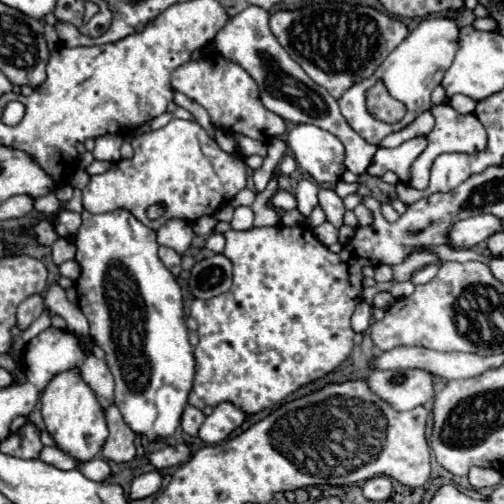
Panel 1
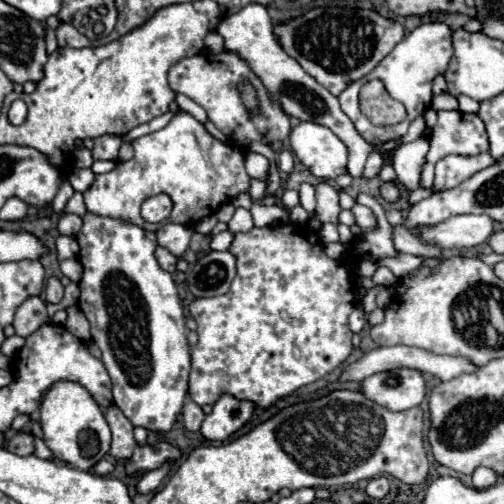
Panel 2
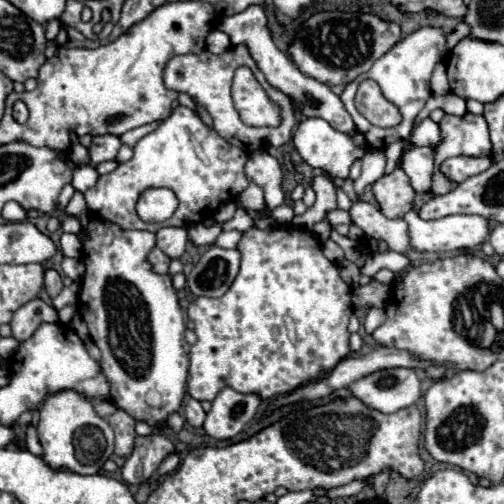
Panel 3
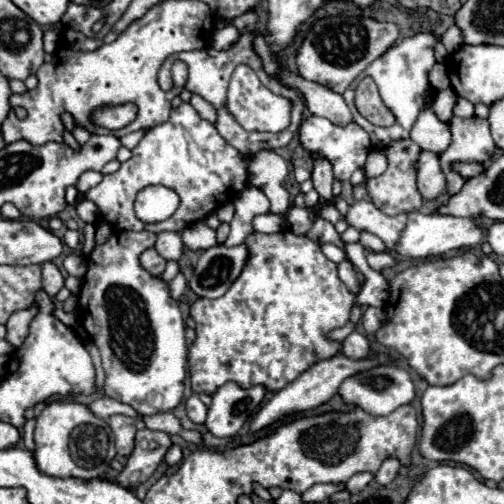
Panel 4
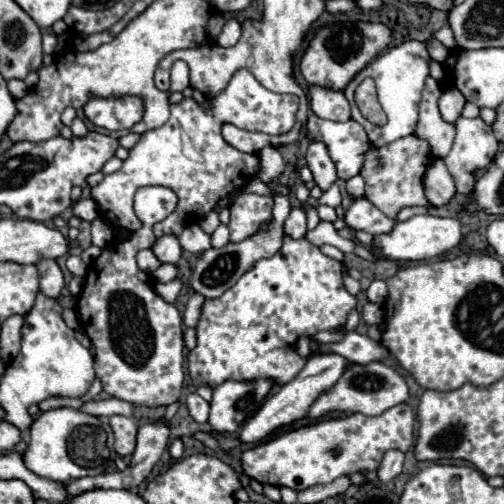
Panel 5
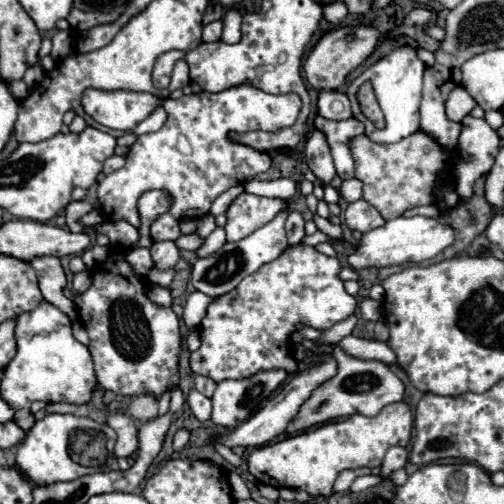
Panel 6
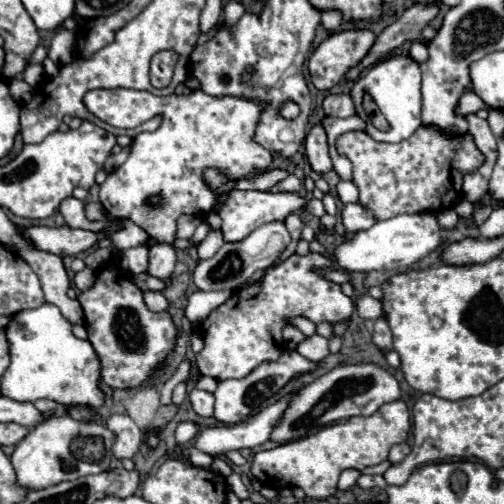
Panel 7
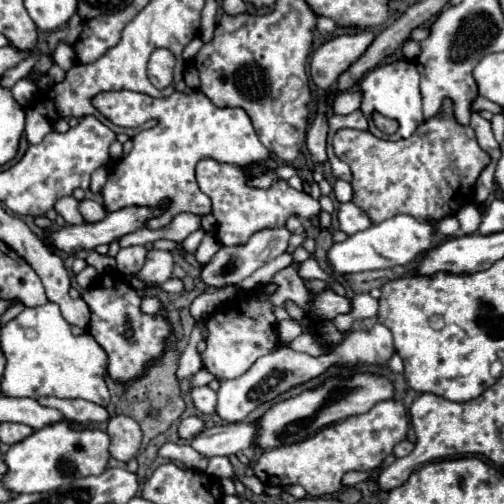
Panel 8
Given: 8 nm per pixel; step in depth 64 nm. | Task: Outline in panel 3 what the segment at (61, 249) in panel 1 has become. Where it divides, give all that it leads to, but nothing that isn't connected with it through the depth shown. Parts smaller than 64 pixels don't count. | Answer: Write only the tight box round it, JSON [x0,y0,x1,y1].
[60,234,82,258]

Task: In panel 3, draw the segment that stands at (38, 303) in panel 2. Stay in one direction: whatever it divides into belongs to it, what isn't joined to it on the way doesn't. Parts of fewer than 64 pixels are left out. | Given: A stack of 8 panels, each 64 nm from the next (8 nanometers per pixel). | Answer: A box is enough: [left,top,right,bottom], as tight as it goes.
[10,298,58,342]

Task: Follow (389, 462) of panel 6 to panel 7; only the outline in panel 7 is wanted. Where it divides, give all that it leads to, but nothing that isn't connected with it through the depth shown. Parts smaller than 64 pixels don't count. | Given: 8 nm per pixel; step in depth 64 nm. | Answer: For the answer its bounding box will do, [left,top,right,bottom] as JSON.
[388,444,410,464]

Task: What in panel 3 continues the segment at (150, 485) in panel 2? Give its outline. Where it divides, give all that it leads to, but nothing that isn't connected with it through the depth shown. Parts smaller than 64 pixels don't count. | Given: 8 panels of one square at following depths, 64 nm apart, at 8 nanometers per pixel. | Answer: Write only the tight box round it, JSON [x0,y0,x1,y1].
[152,452,180,480]

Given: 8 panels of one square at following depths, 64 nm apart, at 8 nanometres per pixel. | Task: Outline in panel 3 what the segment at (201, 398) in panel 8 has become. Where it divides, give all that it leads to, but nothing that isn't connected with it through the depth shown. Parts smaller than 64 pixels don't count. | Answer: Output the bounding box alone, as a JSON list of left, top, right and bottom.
[184,398,206,426]

